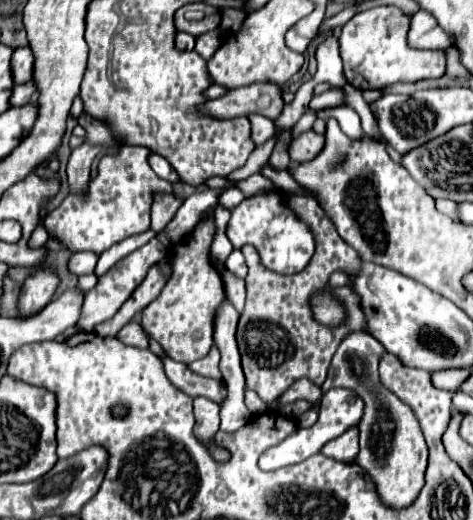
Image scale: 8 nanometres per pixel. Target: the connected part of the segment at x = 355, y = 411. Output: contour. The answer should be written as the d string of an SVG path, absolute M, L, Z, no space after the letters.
M330 389L328 393L324 393L324 413L320 413L318 421L308 429L298 429L292 437L287 437L277 446L270 447L263 452L258 461L259 467L267 471L275 470L308 459L312 453L320 451L328 441L340 437L350 427L358 425L362 421L362 411L364 411L364 403L356 391L352 391L352 389Z

